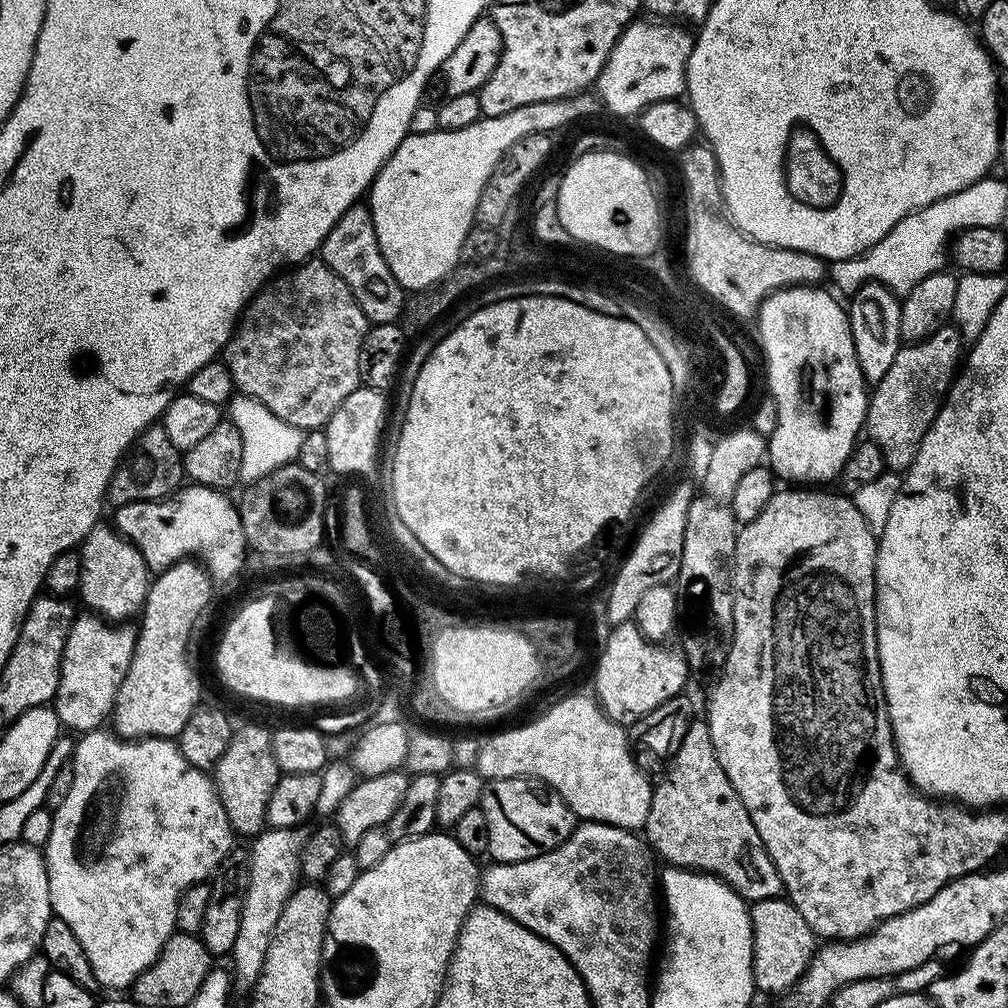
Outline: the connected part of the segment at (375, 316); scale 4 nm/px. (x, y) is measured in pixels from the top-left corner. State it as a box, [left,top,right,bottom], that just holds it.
[318,202,406,324]

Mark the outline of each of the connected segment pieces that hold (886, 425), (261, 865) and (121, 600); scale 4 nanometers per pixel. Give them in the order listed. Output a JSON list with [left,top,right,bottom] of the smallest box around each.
[[864,326,962,474],[230,828,309,990],[78,522,150,622]]

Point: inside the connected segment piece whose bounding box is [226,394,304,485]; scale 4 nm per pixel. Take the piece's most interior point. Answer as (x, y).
(268, 443)

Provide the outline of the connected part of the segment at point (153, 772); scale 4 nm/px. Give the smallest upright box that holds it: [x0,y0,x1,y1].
[46,730,234,989]

